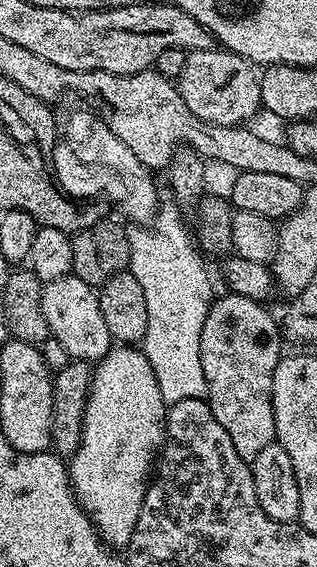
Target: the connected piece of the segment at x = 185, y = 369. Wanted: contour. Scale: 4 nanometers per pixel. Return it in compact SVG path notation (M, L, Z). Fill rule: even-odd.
M166 198L160 201L157 219L152 224L128 229L127 270L139 281L139 286L143 286L143 295L147 297L147 334L143 351L147 362L151 362L151 370L155 370L155 382L159 382L159 394L163 394L166 406L187 398L204 400L209 395L207 378L203 378L203 362L199 358L199 338L215 291L209 281L209 272L197 254L198 245L190 229L189 232L185 229L181 216L182 209Z

